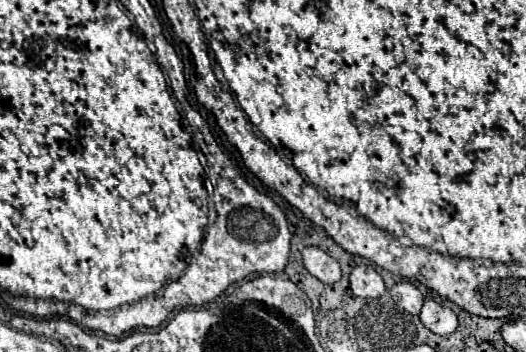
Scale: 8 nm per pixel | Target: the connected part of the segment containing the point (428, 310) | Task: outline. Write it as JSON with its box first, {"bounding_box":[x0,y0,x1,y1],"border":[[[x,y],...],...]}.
{"bounding_box":[420,299,458,335],"border":[[[434,299],[424,301],[424,307],[420,311],[420,319],[436,335],[448,335],[458,329],[456,313],[450,307],[436,303]]]}

